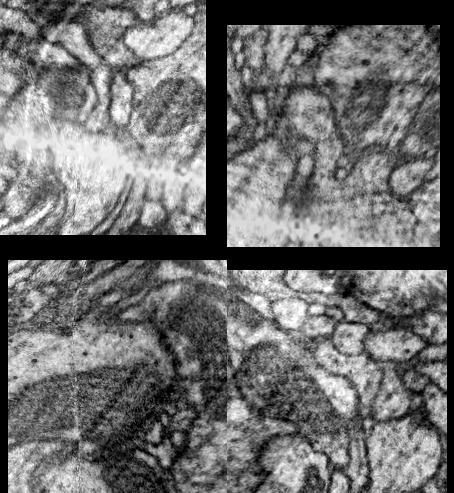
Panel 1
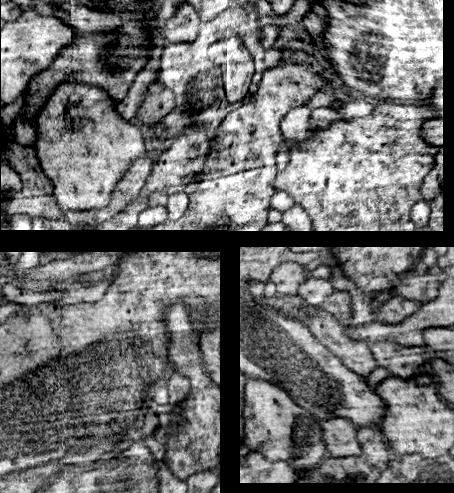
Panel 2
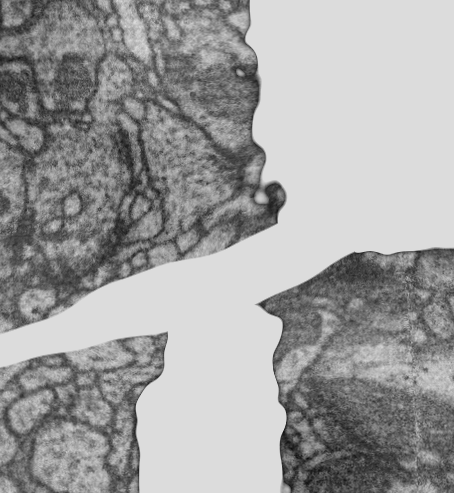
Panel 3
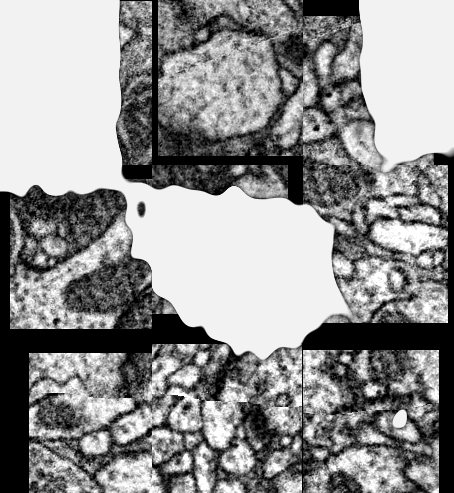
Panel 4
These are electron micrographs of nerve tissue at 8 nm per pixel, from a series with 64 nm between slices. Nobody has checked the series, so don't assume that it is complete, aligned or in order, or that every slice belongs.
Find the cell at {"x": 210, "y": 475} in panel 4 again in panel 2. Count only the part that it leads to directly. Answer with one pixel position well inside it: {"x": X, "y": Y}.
{"x": 451, "y": 346}

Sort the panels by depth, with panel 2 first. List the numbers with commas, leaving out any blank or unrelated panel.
2, 1, 3, 4

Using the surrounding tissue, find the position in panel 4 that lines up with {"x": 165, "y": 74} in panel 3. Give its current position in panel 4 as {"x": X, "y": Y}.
{"x": 366, "y": 224}

